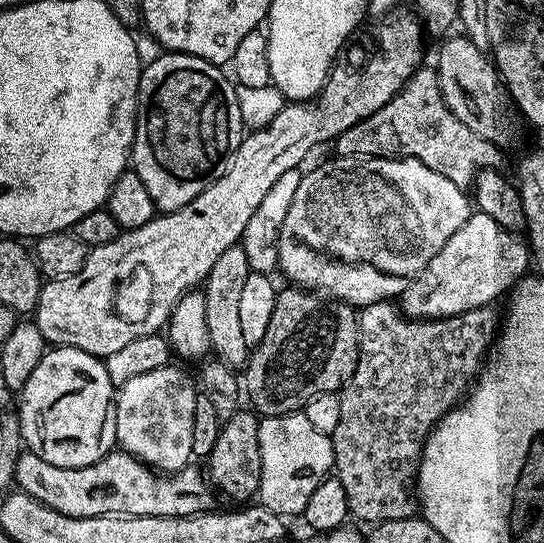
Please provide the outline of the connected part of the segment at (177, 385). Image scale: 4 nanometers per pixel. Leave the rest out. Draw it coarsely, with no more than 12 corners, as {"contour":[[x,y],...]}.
{"contour":[[197,381],[119,385],[116,443],[165,474],[193,459]]}

